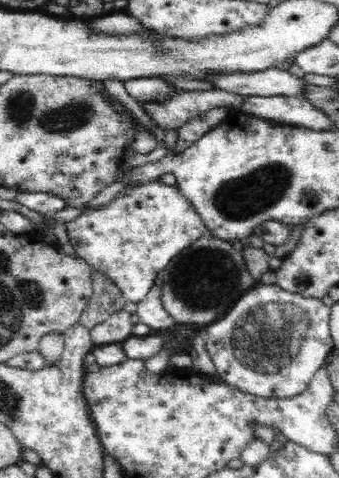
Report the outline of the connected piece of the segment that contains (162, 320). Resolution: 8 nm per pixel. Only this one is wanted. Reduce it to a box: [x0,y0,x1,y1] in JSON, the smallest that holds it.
[136,281,176,333]

